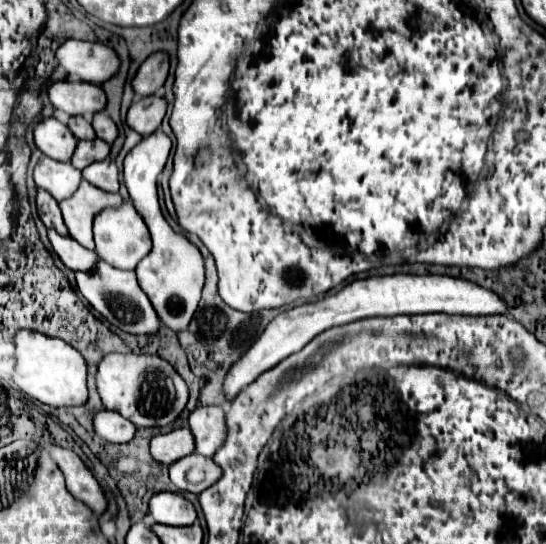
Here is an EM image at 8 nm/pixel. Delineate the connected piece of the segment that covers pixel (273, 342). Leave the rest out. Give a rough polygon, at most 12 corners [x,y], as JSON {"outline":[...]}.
{"outline":[[463,278],[355,280],[285,310],[229,370],[225,394],[317,334],[371,316],[487,316],[507,306]]}

